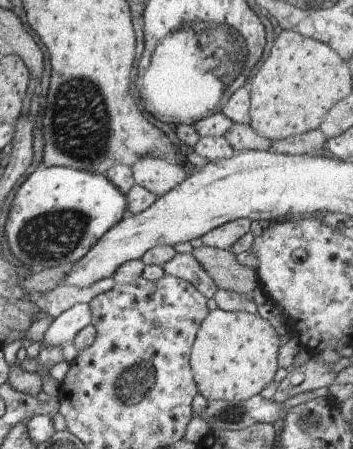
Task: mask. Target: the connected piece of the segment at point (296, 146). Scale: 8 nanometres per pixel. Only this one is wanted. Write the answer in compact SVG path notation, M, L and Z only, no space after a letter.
M320 129L303 135L272 141L271 150L280 154L323 156L323 146L328 140Z

